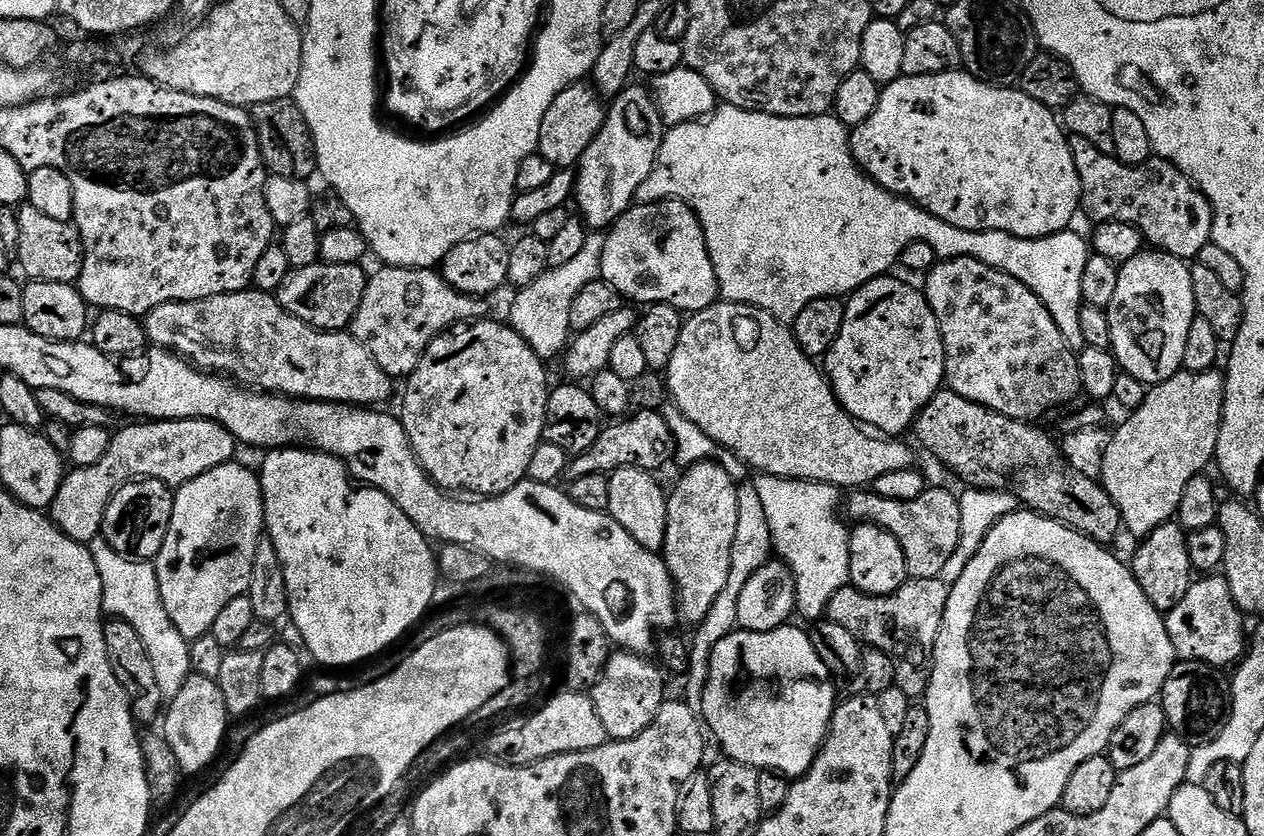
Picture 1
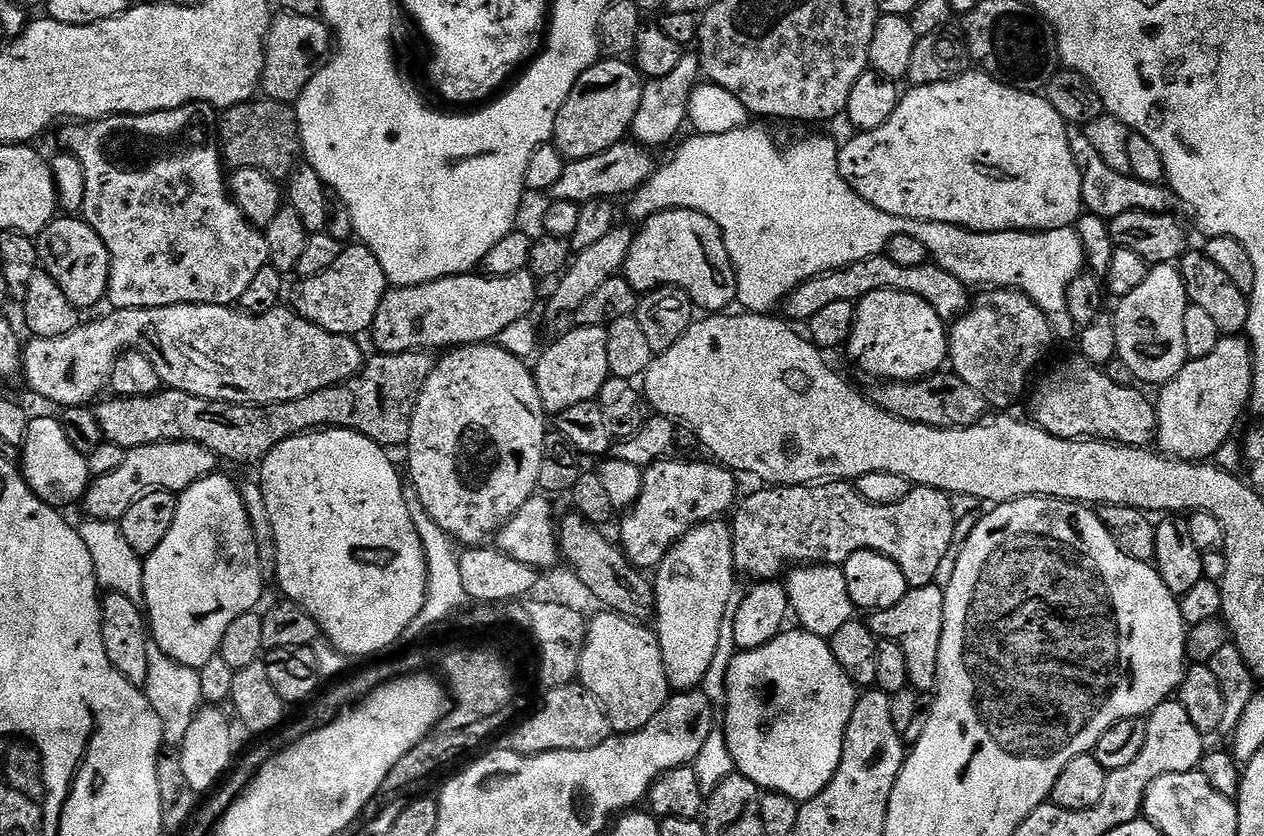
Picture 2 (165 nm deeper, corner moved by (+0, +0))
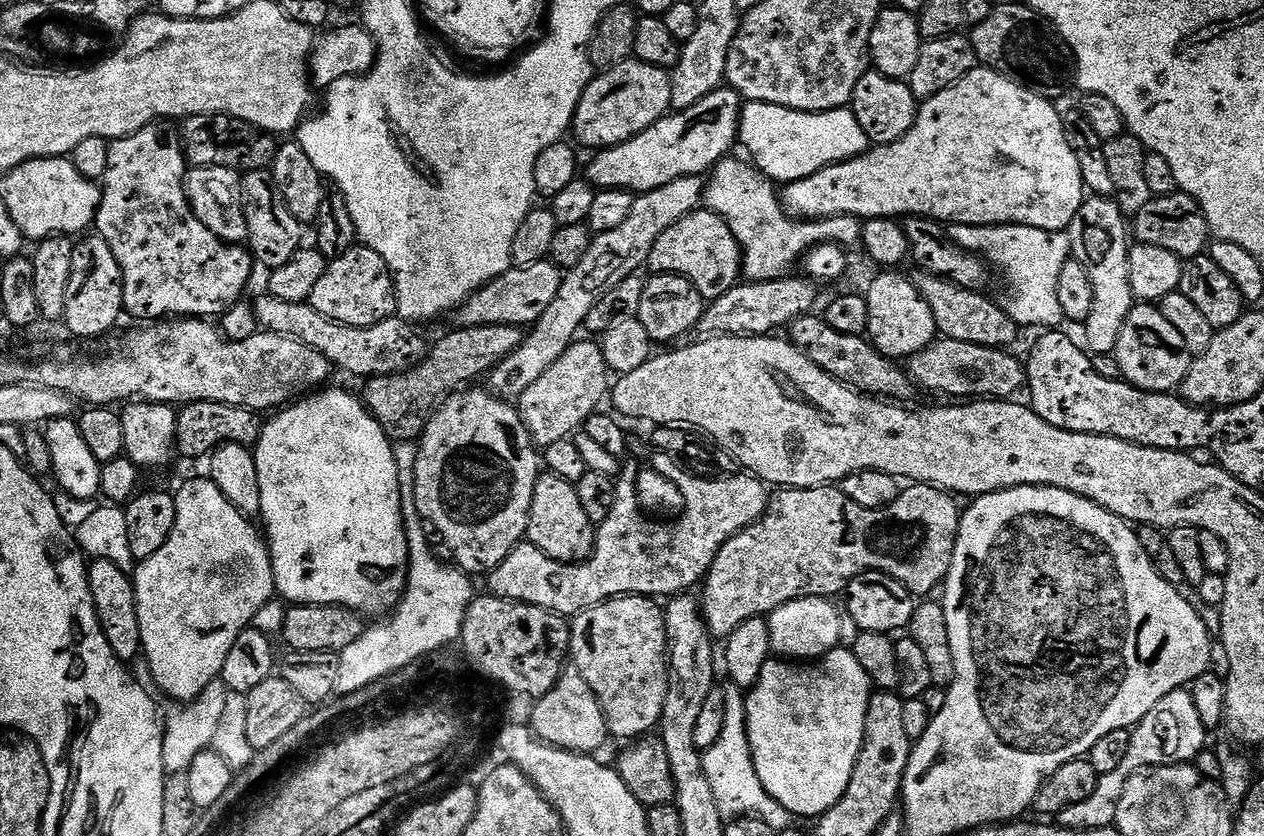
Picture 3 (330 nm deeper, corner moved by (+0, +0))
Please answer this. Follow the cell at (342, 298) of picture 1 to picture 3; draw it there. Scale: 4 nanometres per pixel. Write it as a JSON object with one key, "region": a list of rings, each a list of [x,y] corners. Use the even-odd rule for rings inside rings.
{"region":[[[353,246],[329,263],[326,274],[322,274],[318,286],[314,286],[310,303],[314,310],[318,310],[318,314],[326,314],[326,318],[334,322],[342,322],[346,326],[374,326],[397,315],[396,283],[392,281],[392,272],[386,266],[382,254],[363,246]]]}

